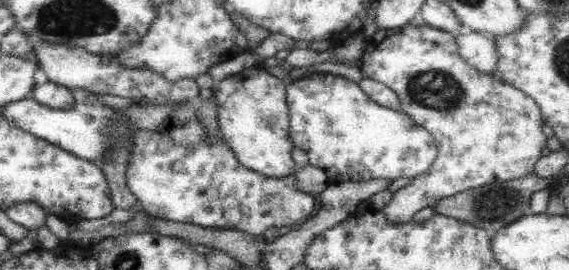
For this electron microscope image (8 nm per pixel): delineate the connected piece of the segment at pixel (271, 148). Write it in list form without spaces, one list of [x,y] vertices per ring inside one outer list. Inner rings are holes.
[[[253,66],[233,76],[215,82],[215,102],[217,102],[217,128],[225,144],[233,150],[235,160],[271,180],[287,178],[297,172],[291,160],[291,140],[289,140],[289,108],[285,100],[285,82],[267,74],[265,68]]]

